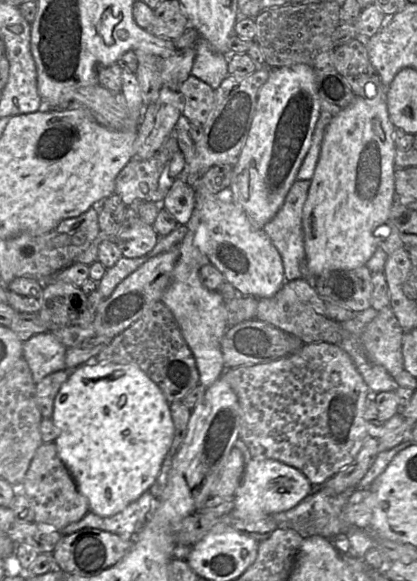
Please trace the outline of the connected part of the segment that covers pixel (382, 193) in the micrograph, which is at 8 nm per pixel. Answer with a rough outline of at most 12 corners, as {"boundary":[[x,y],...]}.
{"boundary":[[386,89],[333,116],[302,212],[313,279],[364,266],[396,195]]}

